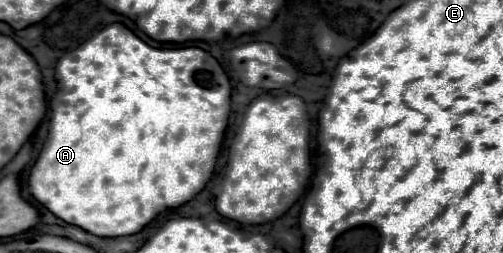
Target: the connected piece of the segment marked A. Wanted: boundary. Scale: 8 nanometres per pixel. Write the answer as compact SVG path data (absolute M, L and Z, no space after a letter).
M112 23L98 31L92 39L88 39L82 47L70 51L64 55L58 65L56 65L56 81L60 85L58 93L52 97L50 107L52 107L52 121L50 121L50 131L48 131L48 141L32 167L30 173L30 191L38 203L48 207L56 217L64 219L66 223L78 225L88 233L94 233L98 237L120 237L120 235L132 235L138 233L142 227L146 227L158 213L180 207L188 203L196 193L204 189L208 179L212 177L216 157L220 151L220 143L228 125L228 115L230 115L230 79L224 73L222 65L204 49L200 47L152 47L146 41L142 41L138 35L134 35L126 25L122 23Z

